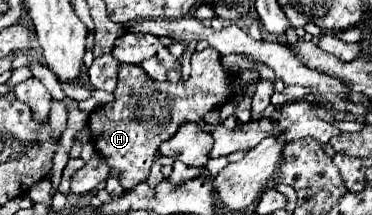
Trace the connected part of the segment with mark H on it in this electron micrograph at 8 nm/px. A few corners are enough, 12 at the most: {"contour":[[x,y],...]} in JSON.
{"contour":[[214,48],[192,76],[156,82],[121,63],[115,99],[88,126],[122,188],[148,180],[154,152],[234,98]]}

